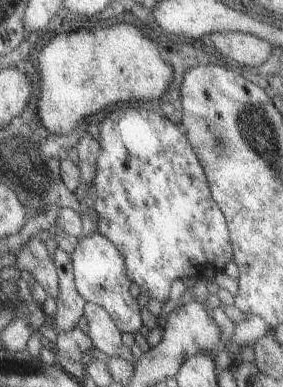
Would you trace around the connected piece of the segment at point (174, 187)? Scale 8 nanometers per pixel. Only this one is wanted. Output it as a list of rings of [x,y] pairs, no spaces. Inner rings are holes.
[[[128,104],[114,108],[95,125],[98,129],[99,150],[94,175],[78,202],[81,236],[97,233],[110,242],[123,258],[126,279],[136,284],[146,298],[156,300],[161,305],[168,300],[170,286],[176,279],[213,281],[215,274],[220,274],[225,264],[231,262],[232,248],[225,219],[210,198],[202,166],[184,132],[180,132],[181,128],[164,115]],[[89,209],[96,213],[96,222],[89,219]]]

